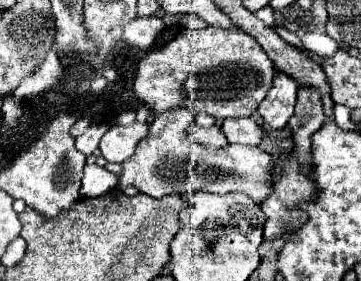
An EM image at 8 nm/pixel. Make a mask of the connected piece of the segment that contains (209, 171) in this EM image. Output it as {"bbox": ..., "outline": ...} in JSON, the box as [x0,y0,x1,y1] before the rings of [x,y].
{"bbox":[120,108,274,204],"outline":[[[172,108],[166,110],[164,114],[158,114],[152,124],[150,124],[150,134],[144,138],[138,146],[136,152],[122,162],[122,176],[120,176],[120,188],[124,186],[134,186],[138,192],[144,192],[152,198],[162,198],[166,194],[190,194],[194,190],[204,190],[210,194],[228,194],[228,192],[242,192],[250,196],[256,204],[260,204],[268,194],[272,194],[272,170],[274,170],[274,158],[272,154],[264,152],[258,146],[228,144],[221,148],[208,148],[208,146],[196,146],[192,144],[182,132],[192,124],[194,114],[188,108]]]}

